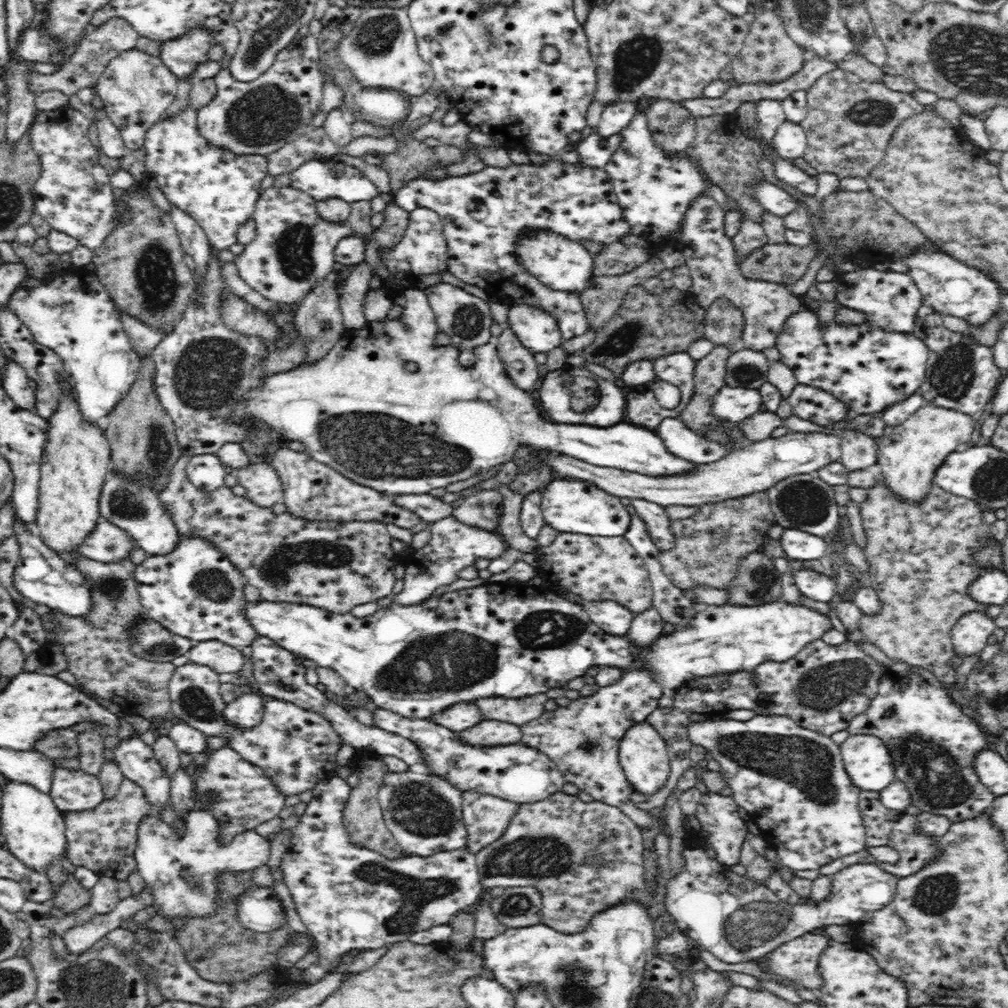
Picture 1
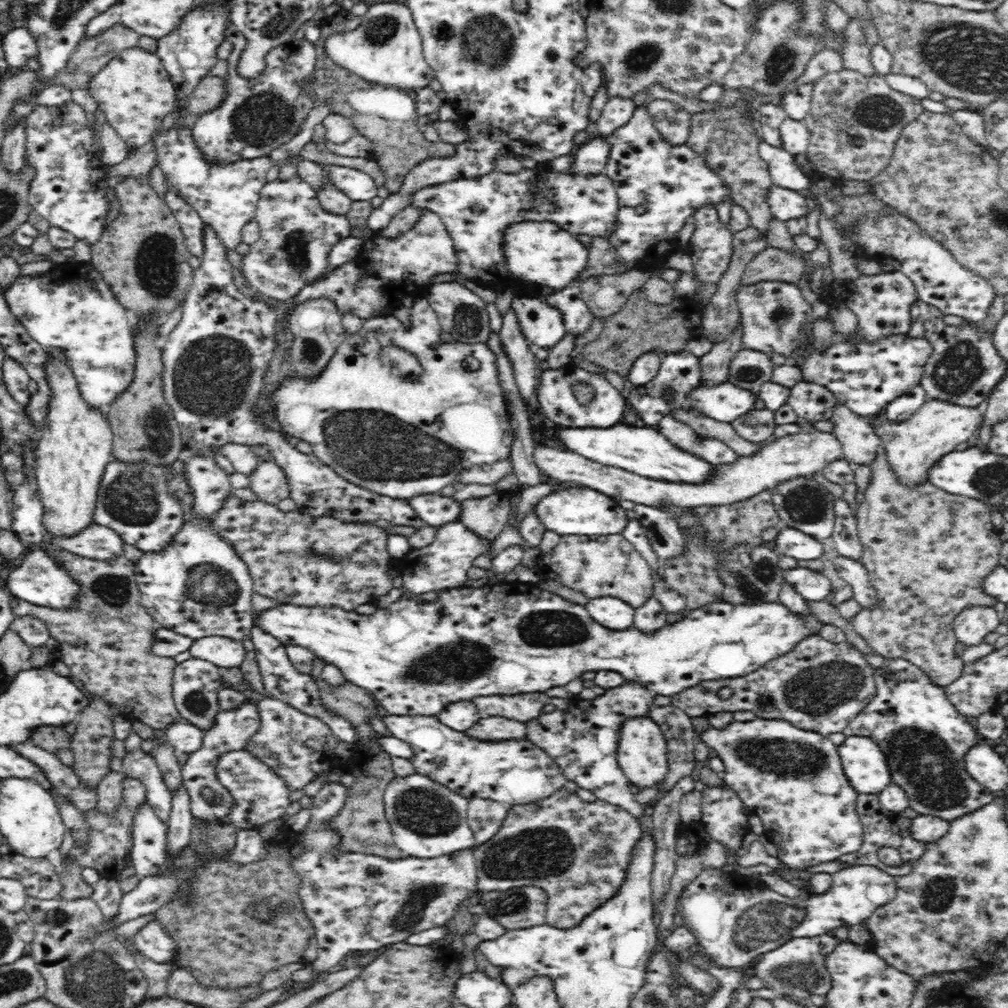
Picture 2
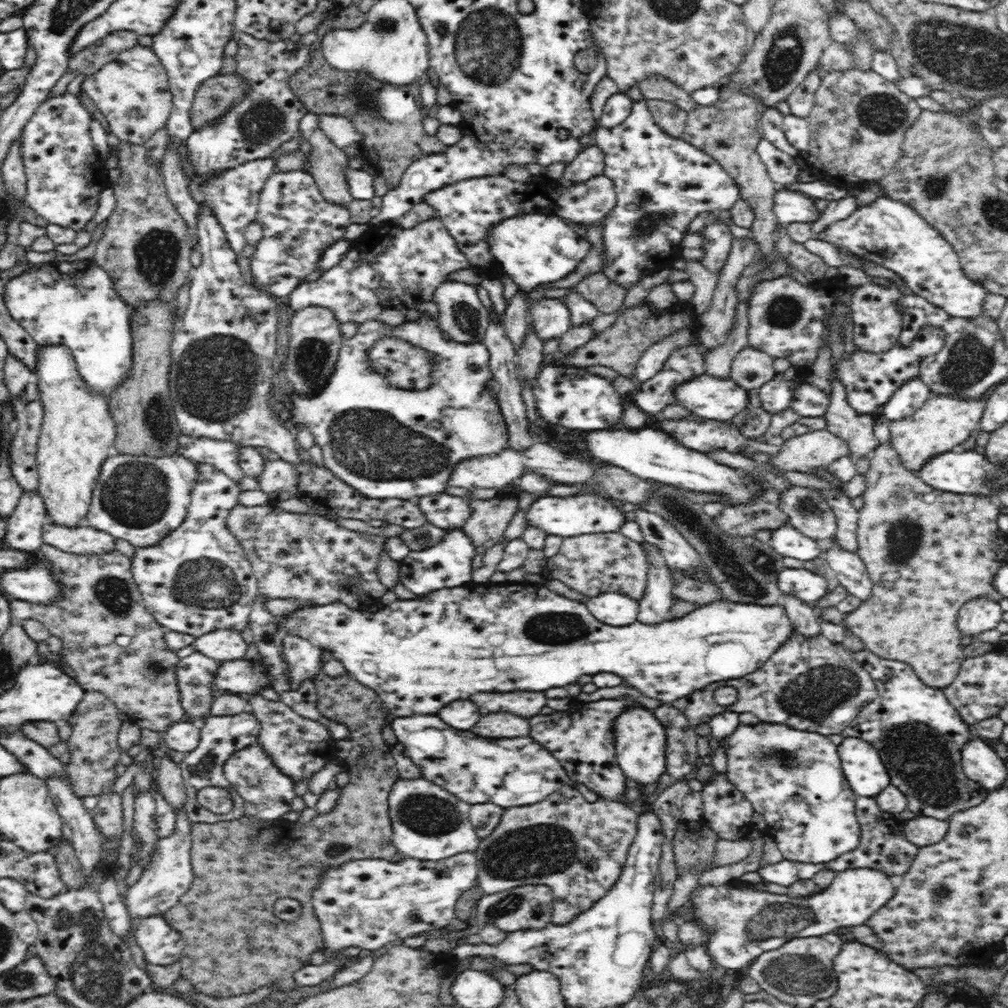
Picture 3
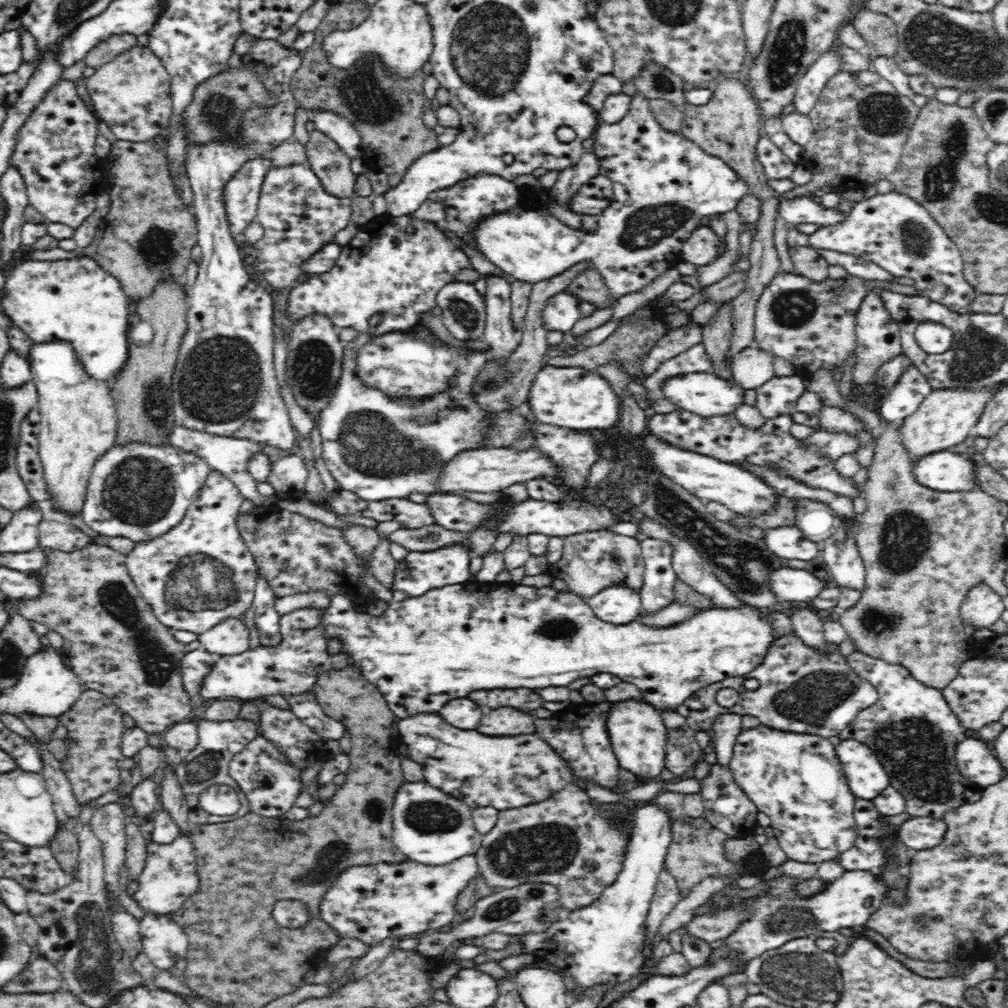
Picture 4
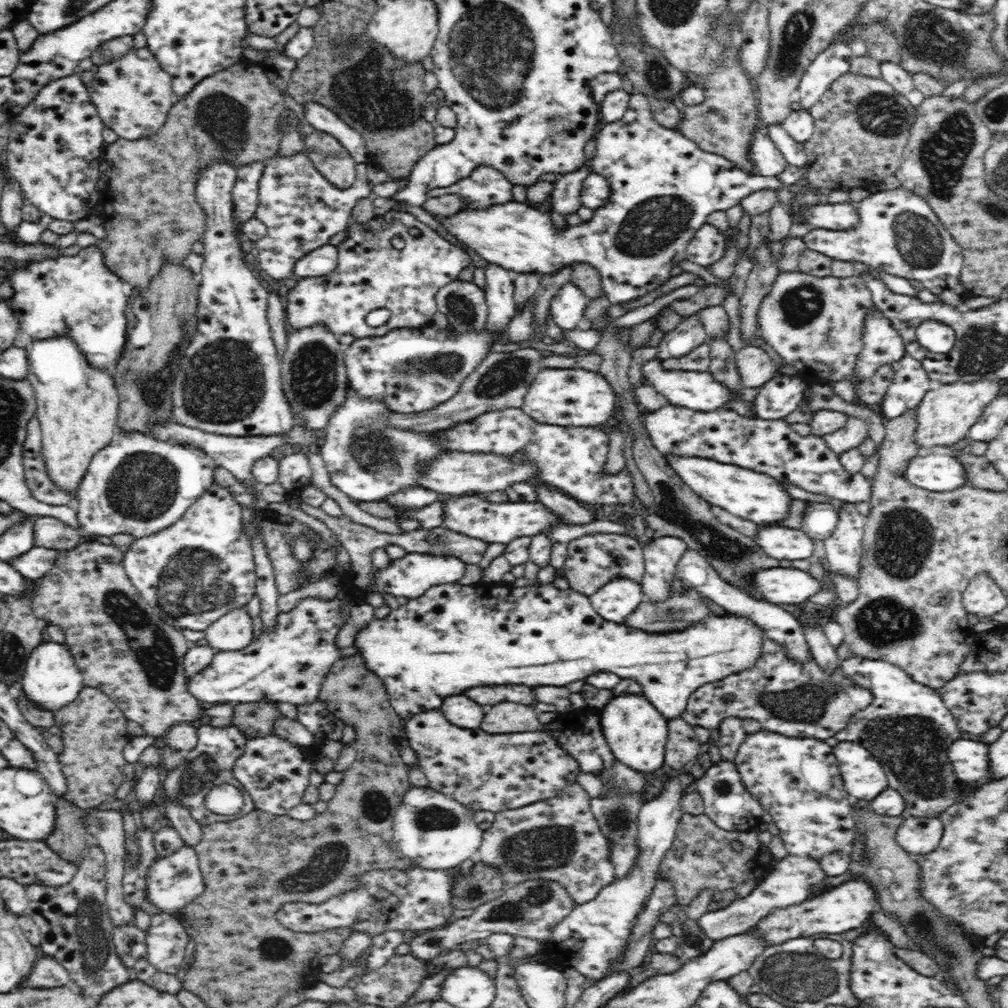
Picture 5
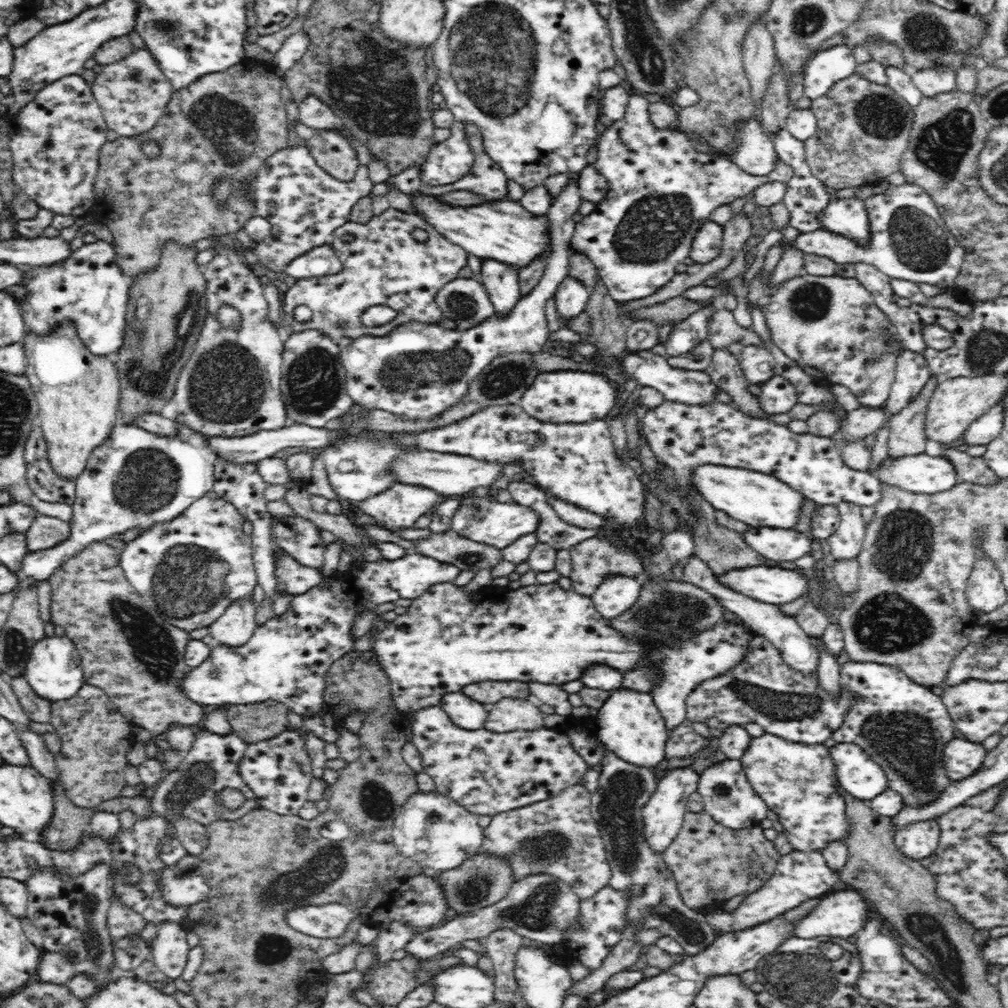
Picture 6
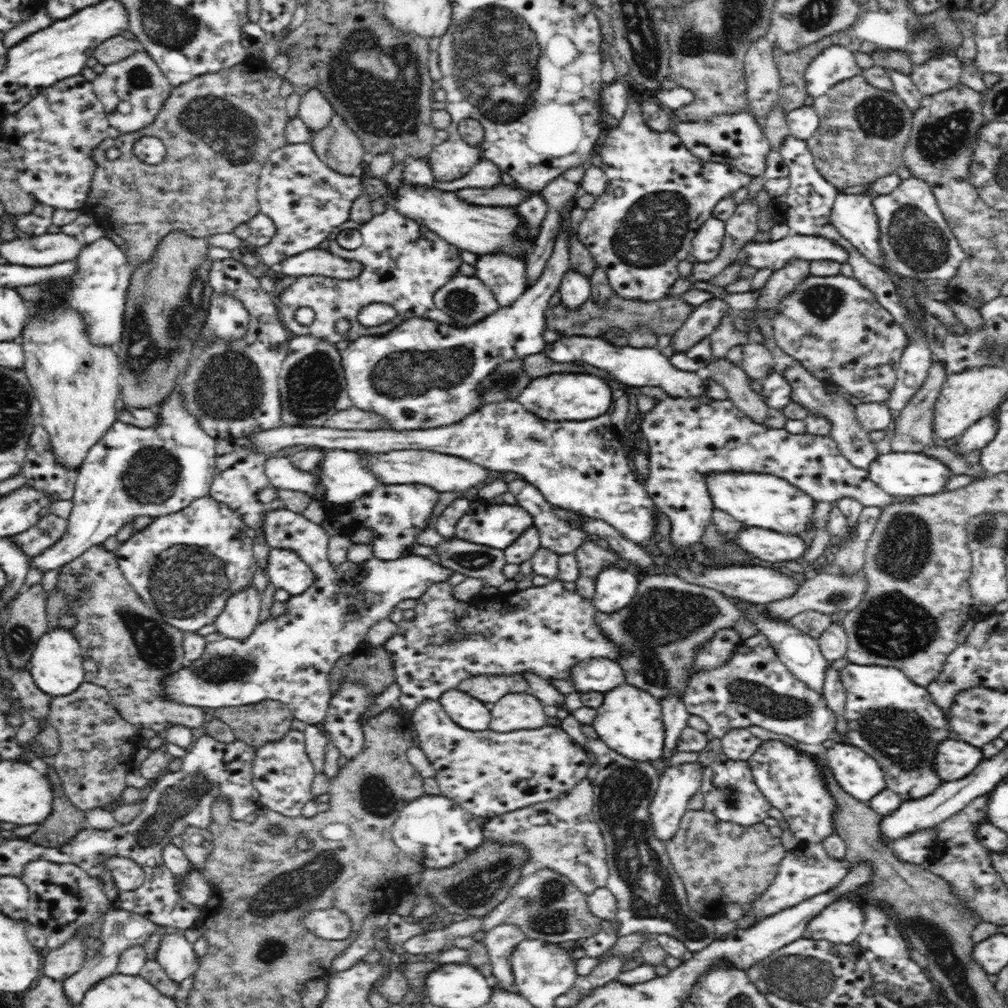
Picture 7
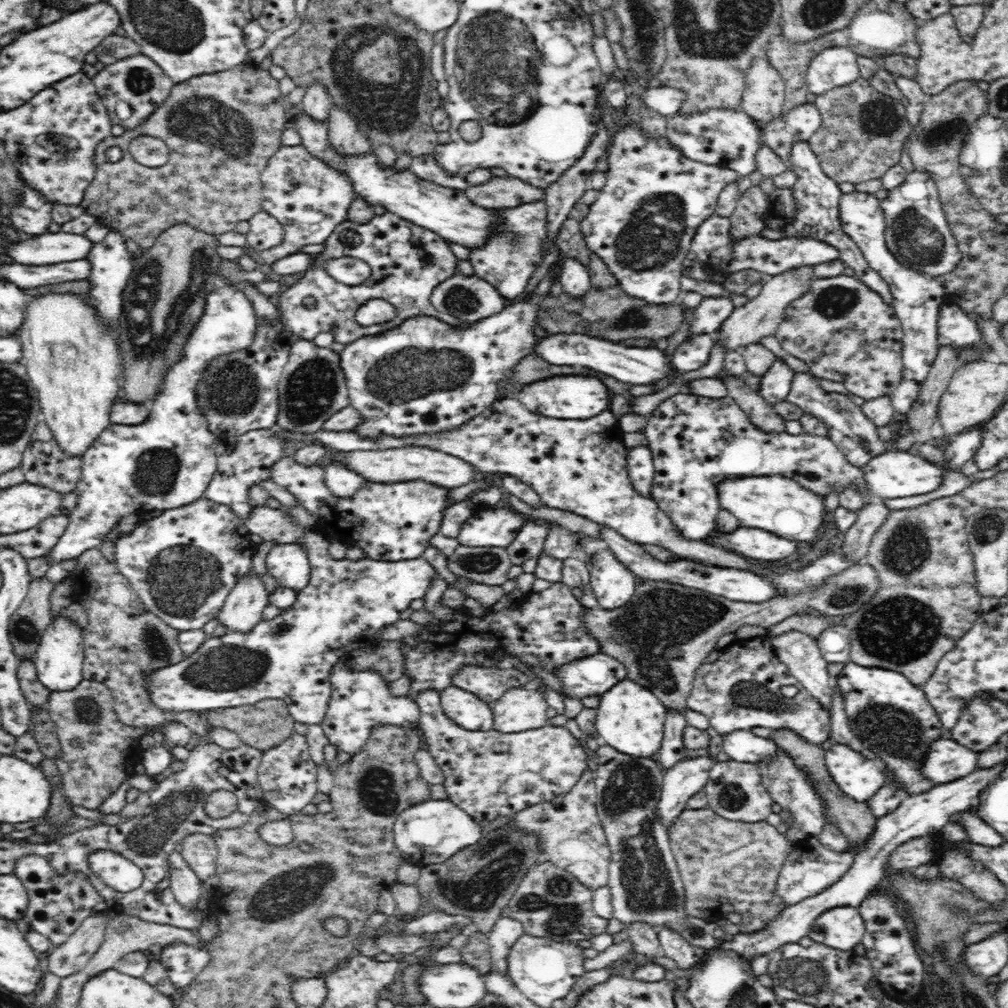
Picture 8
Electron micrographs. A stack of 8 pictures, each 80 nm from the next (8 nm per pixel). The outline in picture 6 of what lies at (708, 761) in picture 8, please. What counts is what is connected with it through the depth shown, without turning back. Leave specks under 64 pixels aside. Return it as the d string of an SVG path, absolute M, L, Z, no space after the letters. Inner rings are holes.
M691 766L667 771L656 791L652 794L648 803L642 808L642 821L644 823L644 839L648 846L652 847L654 853L664 853L666 848L676 839L679 834L684 816L687 814L687 800L690 794L698 790L698 775Z

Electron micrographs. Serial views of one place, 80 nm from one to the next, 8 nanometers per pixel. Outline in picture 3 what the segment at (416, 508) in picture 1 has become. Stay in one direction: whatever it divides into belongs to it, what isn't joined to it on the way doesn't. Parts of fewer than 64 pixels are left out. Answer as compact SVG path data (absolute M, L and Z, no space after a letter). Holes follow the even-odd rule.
M435 493L415 499L428 523L442 529L462 529L471 513L466 498Z

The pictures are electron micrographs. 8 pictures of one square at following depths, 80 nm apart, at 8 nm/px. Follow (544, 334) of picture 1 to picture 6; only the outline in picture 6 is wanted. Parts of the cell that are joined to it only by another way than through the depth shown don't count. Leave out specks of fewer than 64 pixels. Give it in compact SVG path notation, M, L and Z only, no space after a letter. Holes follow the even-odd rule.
M568 275L556 289L553 297L560 318L566 319L568 323L585 311L591 292L590 288Z

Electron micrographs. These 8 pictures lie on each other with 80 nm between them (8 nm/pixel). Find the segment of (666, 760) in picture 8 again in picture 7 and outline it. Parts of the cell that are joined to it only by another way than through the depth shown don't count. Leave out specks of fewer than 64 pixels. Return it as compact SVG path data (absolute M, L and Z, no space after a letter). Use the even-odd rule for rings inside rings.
M666 695L659 699L661 704L661 713L665 728L665 740L662 757L669 758L678 752L677 742L679 741L682 729L687 726L687 720L690 713L686 710L682 698L676 695Z

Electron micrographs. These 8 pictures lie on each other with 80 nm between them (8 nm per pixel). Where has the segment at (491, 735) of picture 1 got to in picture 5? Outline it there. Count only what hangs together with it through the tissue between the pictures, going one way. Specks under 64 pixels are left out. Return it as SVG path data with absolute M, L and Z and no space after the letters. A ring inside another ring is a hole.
M496 704L479 726L488 734L508 734L512 732L534 732L541 730L541 723L530 706L522 704Z

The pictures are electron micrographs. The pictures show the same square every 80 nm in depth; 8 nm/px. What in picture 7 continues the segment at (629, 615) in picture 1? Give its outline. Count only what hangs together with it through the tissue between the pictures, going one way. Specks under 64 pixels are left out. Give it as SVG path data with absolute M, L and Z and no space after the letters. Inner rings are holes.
M621 566L606 568L596 576L593 605L606 614L618 612L636 596L641 576Z

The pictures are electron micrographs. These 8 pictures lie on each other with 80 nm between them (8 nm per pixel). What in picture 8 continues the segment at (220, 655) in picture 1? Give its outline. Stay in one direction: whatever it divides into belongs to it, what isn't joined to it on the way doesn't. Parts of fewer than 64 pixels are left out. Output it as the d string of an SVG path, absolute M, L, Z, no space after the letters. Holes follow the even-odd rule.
M251 570L236 582L216 618L219 624L230 630L248 632L263 620L262 614L269 605L269 595L260 579L261 577Z

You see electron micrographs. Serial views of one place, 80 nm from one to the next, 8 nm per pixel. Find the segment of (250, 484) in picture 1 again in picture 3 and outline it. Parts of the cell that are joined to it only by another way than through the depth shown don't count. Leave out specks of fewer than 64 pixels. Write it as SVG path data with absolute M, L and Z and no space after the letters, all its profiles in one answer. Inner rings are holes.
M285 460L266 461L264 470L256 479L260 490L268 494L270 503L296 497L299 474L295 466Z

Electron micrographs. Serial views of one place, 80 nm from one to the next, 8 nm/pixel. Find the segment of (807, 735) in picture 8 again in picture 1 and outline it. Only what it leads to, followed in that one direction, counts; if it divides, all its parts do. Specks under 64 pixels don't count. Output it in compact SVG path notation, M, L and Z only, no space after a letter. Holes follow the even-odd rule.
M818 638L786 662L772 660L759 664L750 672L736 671L723 676L693 678L676 689L673 706L686 714L698 712L709 716L740 708L754 710L757 715L784 715L802 728L830 737L834 732L846 730L855 716L868 710L885 674L884 668L866 654L854 638L838 646L830 646ZM753 678L758 682L757 687L753 684ZM724 680L729 681L726 689L718 685Z

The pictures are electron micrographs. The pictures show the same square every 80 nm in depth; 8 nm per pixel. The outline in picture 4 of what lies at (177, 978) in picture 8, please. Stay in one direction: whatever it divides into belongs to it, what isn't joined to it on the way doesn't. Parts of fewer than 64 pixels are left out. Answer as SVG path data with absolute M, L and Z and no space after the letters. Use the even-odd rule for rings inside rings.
M146 913L139 920L139 938L151 967L162 970L185 958L189 947L188 935L168 915Z

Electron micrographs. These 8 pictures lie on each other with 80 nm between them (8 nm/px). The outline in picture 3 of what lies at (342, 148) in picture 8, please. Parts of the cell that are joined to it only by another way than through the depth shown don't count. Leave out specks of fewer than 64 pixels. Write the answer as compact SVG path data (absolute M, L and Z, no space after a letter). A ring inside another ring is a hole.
M320 128L314 130L308 140L311 144L310 173L321 195L332 204L347 207L354 199L345 175L349 157Z

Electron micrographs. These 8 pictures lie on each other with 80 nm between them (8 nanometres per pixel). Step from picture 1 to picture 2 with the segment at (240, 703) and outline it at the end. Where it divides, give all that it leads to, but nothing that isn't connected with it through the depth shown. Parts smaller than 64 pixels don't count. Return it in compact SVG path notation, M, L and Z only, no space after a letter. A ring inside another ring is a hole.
M248 699L244 701L238 708L230 710L223 710L216 714L216 720L210 730L204 730L204 736L202 736L202 748L196 750L196 752L190 753L189 757L181 770L181 776L183 777L183 786L186 787L186 791L190 796L191 814L194 819L202 819L202 821L216 822L224 821L224 816L228 816L230 808L234 806L234 799L228 796L228 789L218 783L218 777L216 777L216 760L220 755L230 751L237 751L243 749L246 743L249 743L252 735L257 733L257 728L260 724L260 716L258 715L258 708L254 700ZM203 788L212 788L214 793L218 793L222 797L222 804L220 806L213 806L207 798L202 794Z

